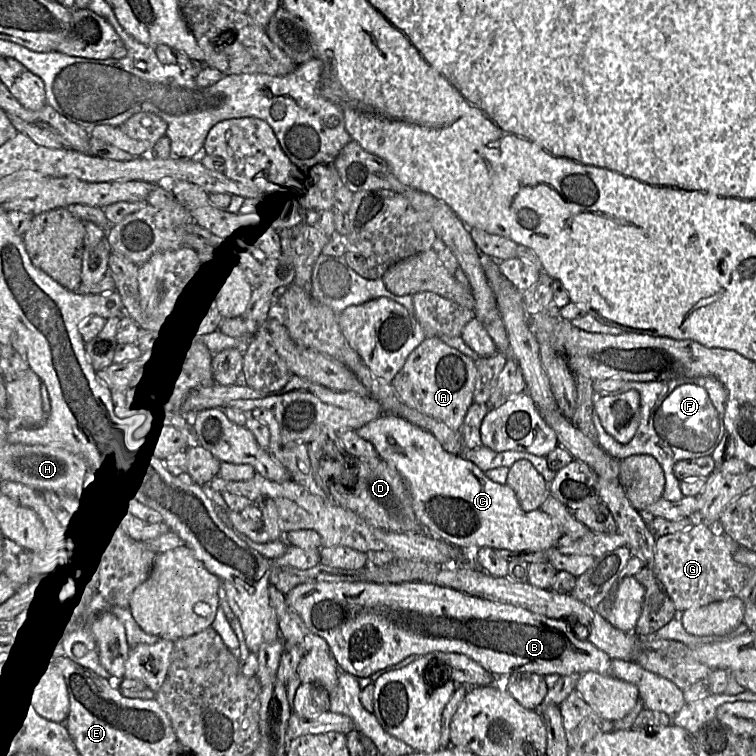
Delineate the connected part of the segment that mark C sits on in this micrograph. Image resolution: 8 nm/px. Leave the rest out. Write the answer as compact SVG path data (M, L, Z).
M383 413L378 418L356 429L356 433L372 443L380 458L391 464L406 481L414 513L423 528L465 551L489 547L494 550L545 552L546 562L557 571L566 571L575 577L581 576L594 563L589 555L563 555L554 549L563 531L560 526L541 509L525 512L515 492L507 484L490 480L474 463L443 449L432 433L394 414Z

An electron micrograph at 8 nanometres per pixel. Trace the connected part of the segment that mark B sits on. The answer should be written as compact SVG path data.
M314 582L296 586L285 595L289 606L306 626L329 645L340 672L357 678L371 677L388 666L411 655L430 652L454 652L468 656L496 678L512 673L535 673L541 676L567 676L593 671L609 674L612 658L588 640L581 640L576 631L583 632L575 617L552 619L511 604L465 594L455 589L424 582Z

